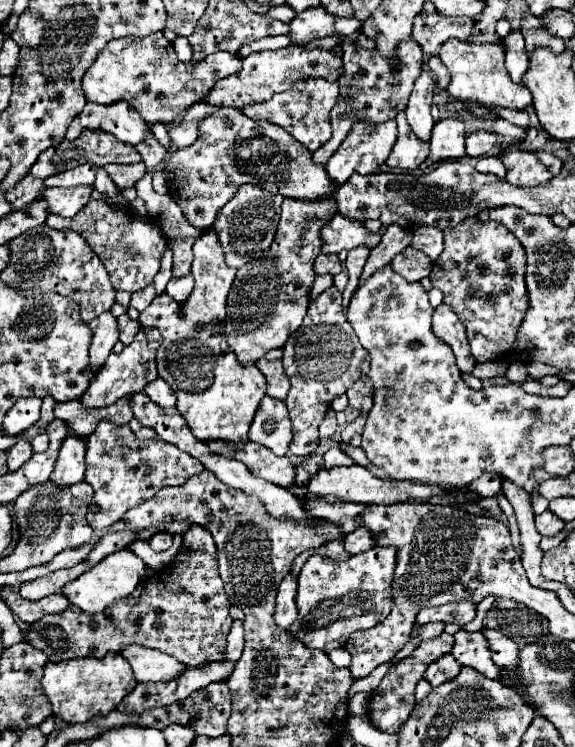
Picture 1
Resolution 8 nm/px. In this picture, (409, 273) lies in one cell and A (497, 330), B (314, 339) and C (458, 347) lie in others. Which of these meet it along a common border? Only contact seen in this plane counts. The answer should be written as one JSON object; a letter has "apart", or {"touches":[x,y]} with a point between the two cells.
{"A":{"touches":[431,268]},"B":"apart","C":"apart"}

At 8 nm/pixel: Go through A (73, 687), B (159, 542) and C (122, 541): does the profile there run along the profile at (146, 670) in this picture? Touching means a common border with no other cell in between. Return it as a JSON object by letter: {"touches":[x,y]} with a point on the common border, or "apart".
{"A":{"touches":[130,666]},"B":"apart","C":"apart"}

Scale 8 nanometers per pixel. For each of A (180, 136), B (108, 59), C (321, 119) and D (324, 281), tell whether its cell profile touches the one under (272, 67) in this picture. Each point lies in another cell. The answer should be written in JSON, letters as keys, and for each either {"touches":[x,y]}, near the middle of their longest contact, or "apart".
{"A":{"touches":[211,103]},"B":{"touches":[223,78]},"C":{"touches":[290,87]},"D":"apart"}

